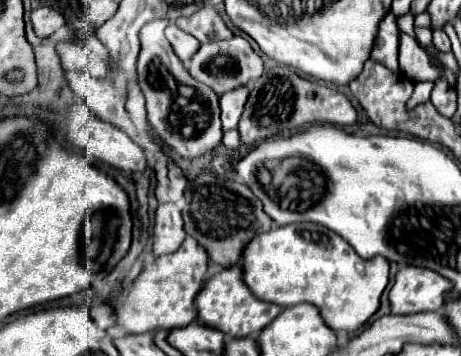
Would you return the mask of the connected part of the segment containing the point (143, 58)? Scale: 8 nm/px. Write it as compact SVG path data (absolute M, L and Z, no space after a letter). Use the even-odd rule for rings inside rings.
M155 20L139 30L141 52L137 60L137 82L145 96L147 120L159 138L159 142L173 148L183 158L197 158L215 150L221 142L221 120L219 120L219 98L217 94L193 80L181 60L173 54L163 30L169 20Z

